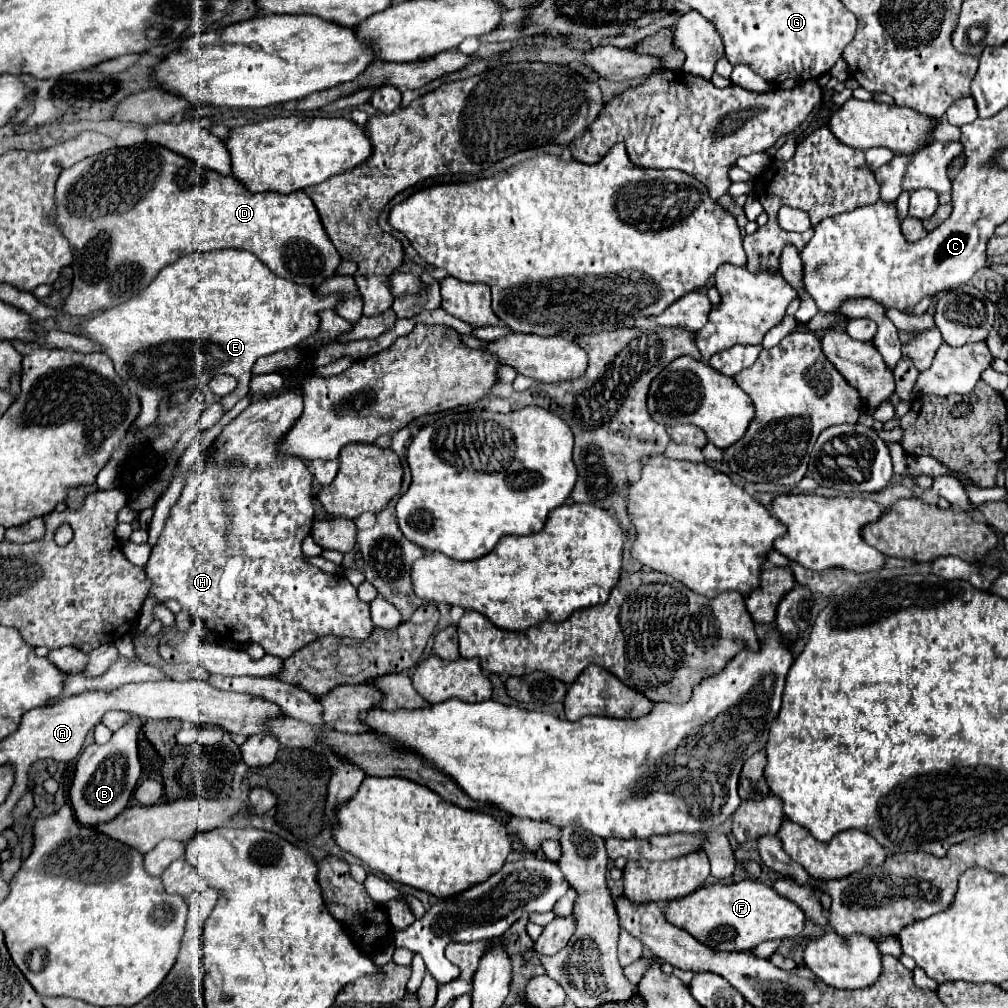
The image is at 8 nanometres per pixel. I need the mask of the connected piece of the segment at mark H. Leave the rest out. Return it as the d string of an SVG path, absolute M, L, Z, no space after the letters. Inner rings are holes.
M283 392L251 402L227 424L219 434L217 452L209 458L207 468L187 478L181 498L171 508L165 528L145 564L145 572L153 582L149 592L159 602L175 598L181 608L189 610L191 616L199 618L223 640L257 642L267 654L283 660L323 636L365 640L375 630L369 604L357 598L357 588L343 574L337 578L303 560L301 542L313 524L313 476L303 462L295 458L281 460L277 456L277 444L301 412L303 396Z

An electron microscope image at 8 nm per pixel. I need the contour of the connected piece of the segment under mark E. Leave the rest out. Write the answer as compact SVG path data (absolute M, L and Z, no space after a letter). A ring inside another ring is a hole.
M213 250L213 252L191 252L181 256L177 262L165 266L157 278L127 302L117 304L81 324L81 332L99 342L105 354L115 364L115 372L127 380L129 390L141 400L141 414L135 424L125 432L122 447L113 452L107 466L99 472L97 484L101 490L117 488L119 466L125 460L129 447L135 440L135 432L151 426L157 416L157 408L163 396L179 390L197 390L217 374L231 374L239 382L239 400L249 392L251 368L257 358L295 348L319 328L319 312L335 310L343 300L343 294L317 294L311 286L295 284L287 278L273 274L259 258L247 250Z

